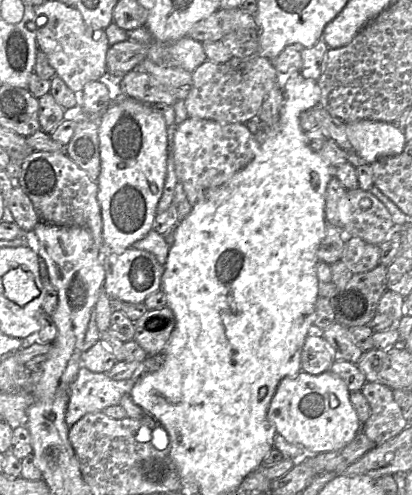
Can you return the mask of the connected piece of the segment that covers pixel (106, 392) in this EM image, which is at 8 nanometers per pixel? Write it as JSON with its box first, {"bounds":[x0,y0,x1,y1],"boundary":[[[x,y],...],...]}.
{"bounds":[66,362,145,427],"boundary":[[[143,362],[131,378],[124,380],[113,380],[107,373],[94,373],[81,366],[69,388],[66,424],[71,427],[88,413],[103,412],[109,406],[118,405],[122,396],[130,394],[135,382],[145,374]]]}

